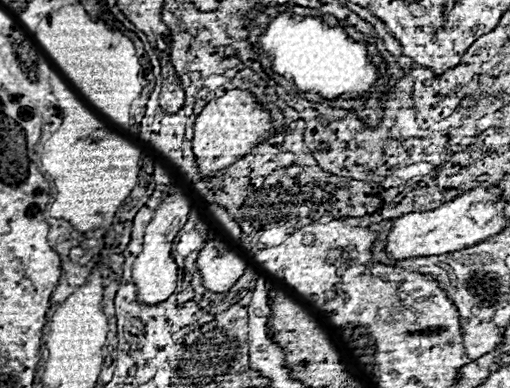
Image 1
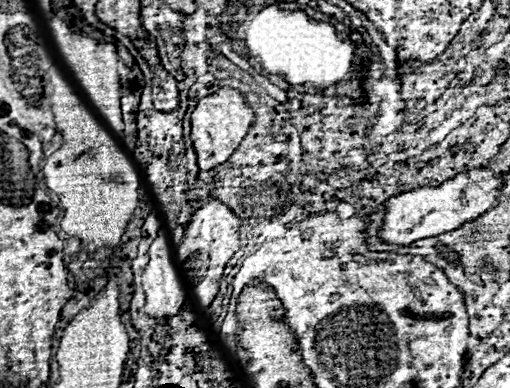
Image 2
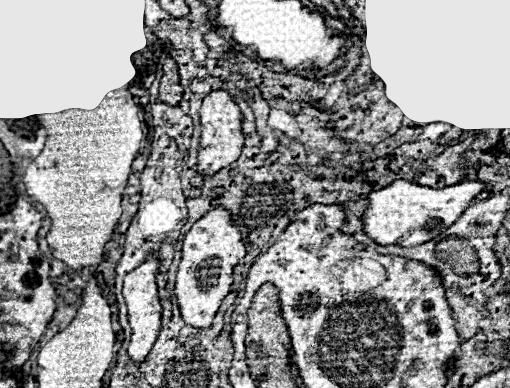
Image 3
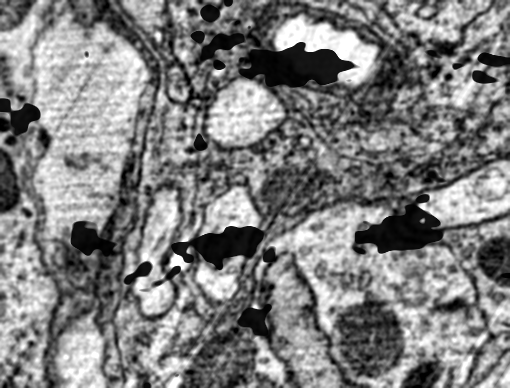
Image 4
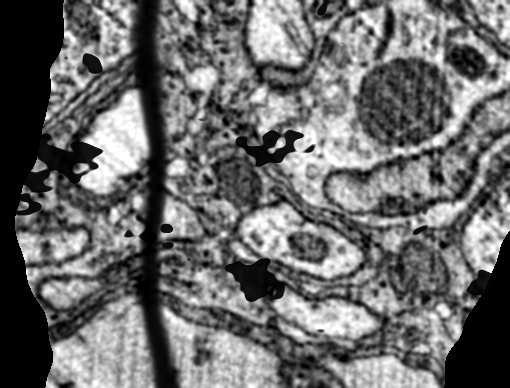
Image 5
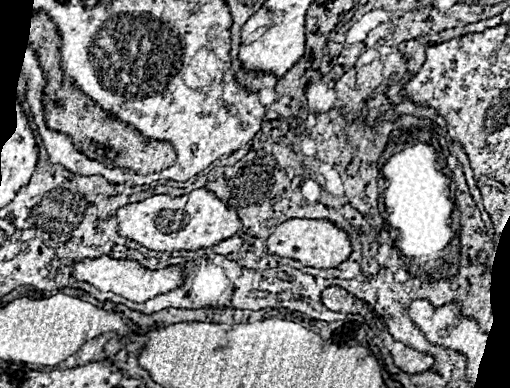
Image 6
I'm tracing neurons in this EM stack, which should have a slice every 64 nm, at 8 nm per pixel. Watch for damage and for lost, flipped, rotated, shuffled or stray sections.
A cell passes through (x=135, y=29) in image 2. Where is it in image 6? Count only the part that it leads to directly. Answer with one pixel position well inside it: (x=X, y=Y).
(x=408, y=359)

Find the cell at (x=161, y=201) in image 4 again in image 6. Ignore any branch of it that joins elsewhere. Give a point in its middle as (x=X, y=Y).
(x=128, y=279)

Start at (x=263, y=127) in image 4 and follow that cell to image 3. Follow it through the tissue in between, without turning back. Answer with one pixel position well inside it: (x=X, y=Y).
(x=221, y=143)

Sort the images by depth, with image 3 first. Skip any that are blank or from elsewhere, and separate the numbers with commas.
3, 6, 5, 2, 1, 4

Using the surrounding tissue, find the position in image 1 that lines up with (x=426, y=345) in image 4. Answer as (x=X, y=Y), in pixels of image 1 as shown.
(x=403, y=368)

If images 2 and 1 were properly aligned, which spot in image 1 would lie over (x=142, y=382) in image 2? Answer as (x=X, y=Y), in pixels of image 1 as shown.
(x=118, y=375)

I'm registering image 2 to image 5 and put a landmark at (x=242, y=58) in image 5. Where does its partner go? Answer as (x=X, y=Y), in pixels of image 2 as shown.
(x=380, y=189)

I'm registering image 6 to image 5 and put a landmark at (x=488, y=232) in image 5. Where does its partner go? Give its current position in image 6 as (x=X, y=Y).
(x=19, y=147)

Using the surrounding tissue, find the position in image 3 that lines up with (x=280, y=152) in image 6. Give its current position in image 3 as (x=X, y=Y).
(x=302, y=179)

